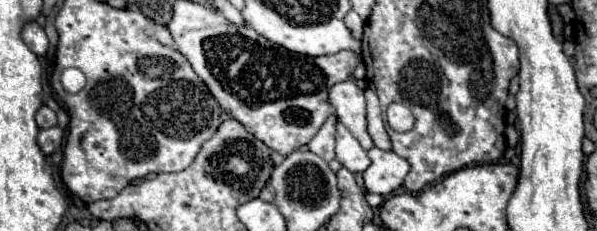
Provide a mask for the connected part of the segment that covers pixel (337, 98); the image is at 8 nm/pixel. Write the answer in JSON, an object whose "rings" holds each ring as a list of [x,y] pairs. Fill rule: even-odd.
{"rings":[[[352,80],[338,82],[330,90],[330,104],[334,106],[338,120],[352,132],[352,136],[360,142],[360,146],[368,152],[374,148],[374,142],[366,128],[366,102],[364,90],[358,88]]]}

